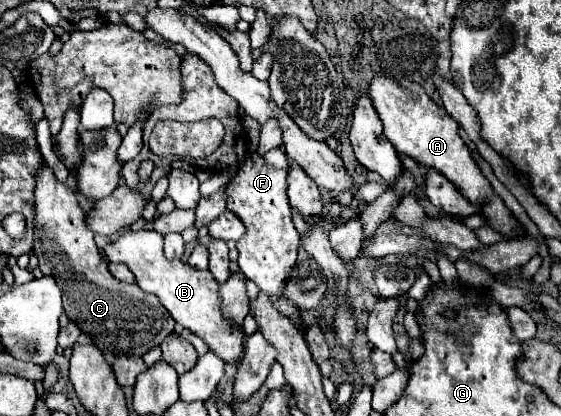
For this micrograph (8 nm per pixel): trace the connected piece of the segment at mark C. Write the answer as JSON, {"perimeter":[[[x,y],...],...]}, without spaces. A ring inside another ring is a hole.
{"perimeter":[[[42,162],[36,174],[36,190],[34,190],[34,254],[38,258],[38,268],[44,276],[52,276],[62,290],[64,310],[70,320],[74,320],[84,334],[104,352],[108,360],[118,356],[144,356],[154,346],[160,346],[166,336],[170,336],[176,328],[176,322],[168,316],[166,308],[156,300],[156,296],[146,294],[138,284],[126,284],[116,280],[106,264],[100,260],[100,252],[94,242],[94,234],[84,224],[84,210],[78,202],[76,192],[58,182],[54,170]]]}

